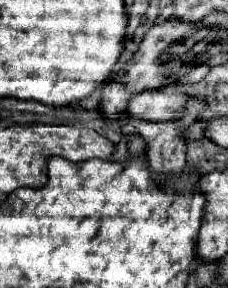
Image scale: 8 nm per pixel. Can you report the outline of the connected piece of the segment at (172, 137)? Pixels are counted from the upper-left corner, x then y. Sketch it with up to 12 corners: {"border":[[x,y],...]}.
{"border":[[186,98],[176,120],[120,118],[146,140],[150,170],[172,174],[186,166],[186,132],[202,122],[202,98]]}

